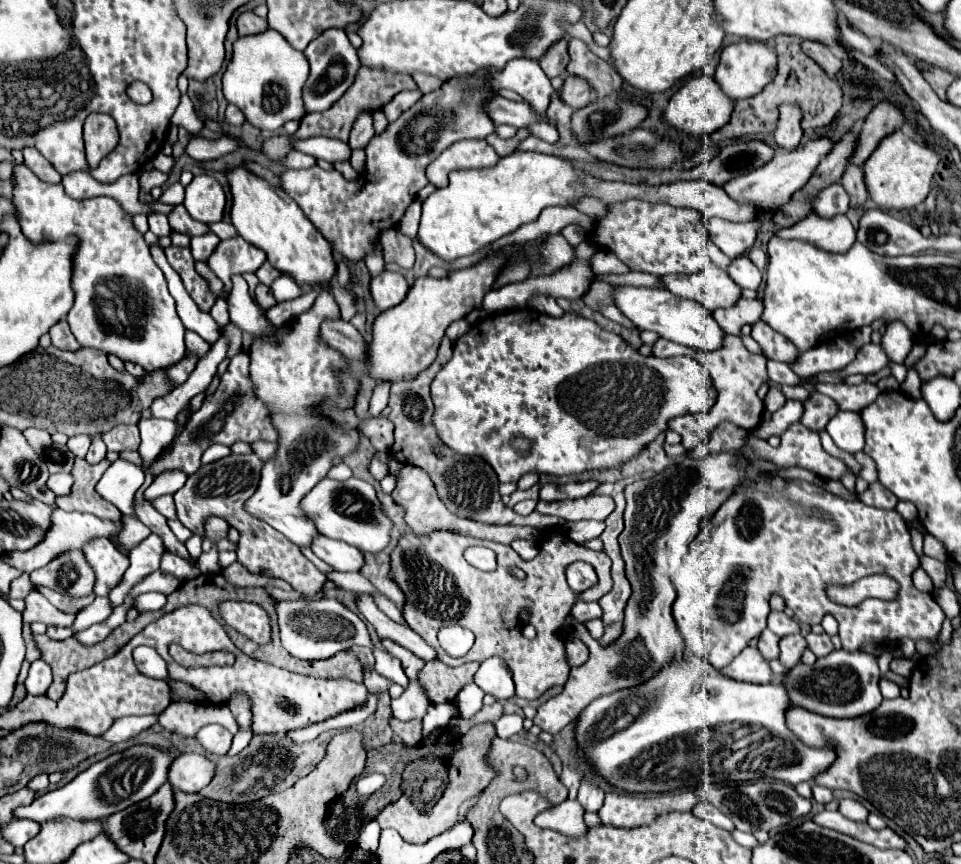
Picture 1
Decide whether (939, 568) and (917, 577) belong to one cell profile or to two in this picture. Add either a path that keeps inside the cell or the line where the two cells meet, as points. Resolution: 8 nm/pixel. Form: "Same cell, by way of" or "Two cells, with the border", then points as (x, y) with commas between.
Two cells, with the border (920, 567), (924, 568), (924, 570), (928, 573), (928, 576), (932, 578), (932, 582), (934, 583), (934, 586), (936, 588)

